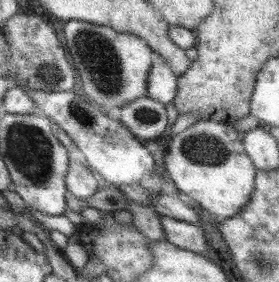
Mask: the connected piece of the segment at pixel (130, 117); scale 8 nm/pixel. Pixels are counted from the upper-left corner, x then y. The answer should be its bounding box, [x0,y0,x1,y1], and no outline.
[119,95,169,142]

